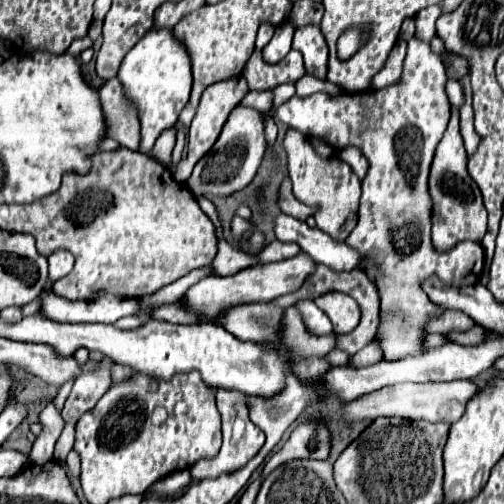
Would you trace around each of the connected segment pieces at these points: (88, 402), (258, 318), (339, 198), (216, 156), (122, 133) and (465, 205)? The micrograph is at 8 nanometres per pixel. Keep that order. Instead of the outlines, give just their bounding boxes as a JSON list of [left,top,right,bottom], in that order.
[[61,361,111,423],[219,303,281,343],[283,129,361,243],[187,107,267,197],[99,79,139,151],[429,105,487,251]]

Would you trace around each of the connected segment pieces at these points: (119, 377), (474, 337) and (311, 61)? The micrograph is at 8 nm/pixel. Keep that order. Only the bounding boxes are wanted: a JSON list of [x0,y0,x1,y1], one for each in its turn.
[[113,363,135,383],[449,327,487,345],[293,25,329,79]]

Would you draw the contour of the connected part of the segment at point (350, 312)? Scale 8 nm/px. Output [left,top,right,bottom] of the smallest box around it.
[315,291,361,333]

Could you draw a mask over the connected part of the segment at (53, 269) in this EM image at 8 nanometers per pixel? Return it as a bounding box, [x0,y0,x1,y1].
[49,251,73,281]

